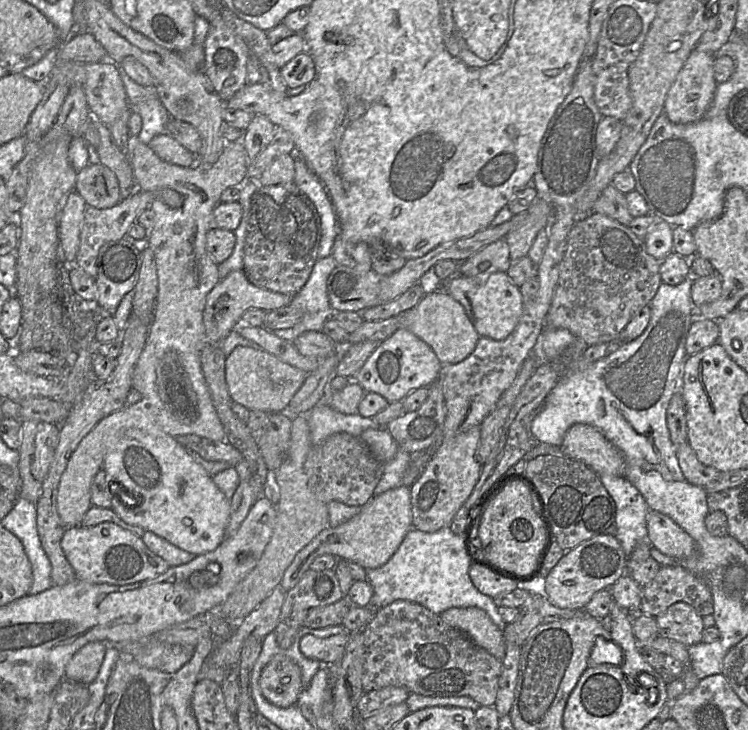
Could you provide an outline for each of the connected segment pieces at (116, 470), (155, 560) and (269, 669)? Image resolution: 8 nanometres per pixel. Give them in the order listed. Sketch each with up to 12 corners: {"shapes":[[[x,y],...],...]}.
{"shapes":[[[128,428],[106,456],[111,509],[195,556],[231,499],[174,436]],[[112,522],[68,527],[61,548],[76,578],[129,585],[170,568]],[[277,654],[259,687],[269,703],[289,707],[303,690],[300,667]]]}

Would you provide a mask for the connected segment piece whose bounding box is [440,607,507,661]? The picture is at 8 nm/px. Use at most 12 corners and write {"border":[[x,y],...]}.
{"border":[[450,608],[440,618],[499,661],[507,644],[484,610]]}

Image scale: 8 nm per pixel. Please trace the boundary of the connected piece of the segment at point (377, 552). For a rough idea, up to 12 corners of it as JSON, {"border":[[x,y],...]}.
{"border":[[410,487],[374,495],[298,552],[291,590],[323,554],[381,567],[412,527]]}

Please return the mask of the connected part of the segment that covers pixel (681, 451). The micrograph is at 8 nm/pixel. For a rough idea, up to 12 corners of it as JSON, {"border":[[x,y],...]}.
{"border":[[688,442],[675,446],[688,483],[704,488],[720,472],[703,465]]}

